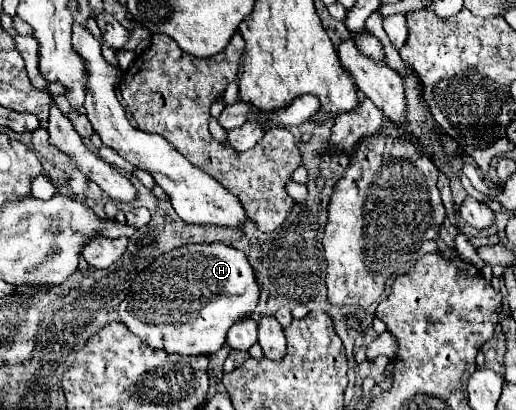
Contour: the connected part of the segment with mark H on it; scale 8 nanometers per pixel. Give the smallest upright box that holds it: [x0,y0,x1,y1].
[120,243,258,355]

